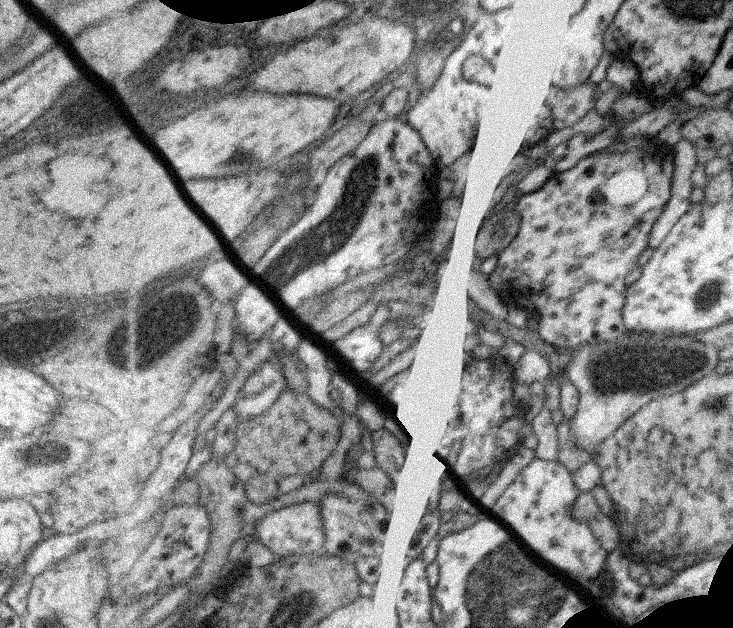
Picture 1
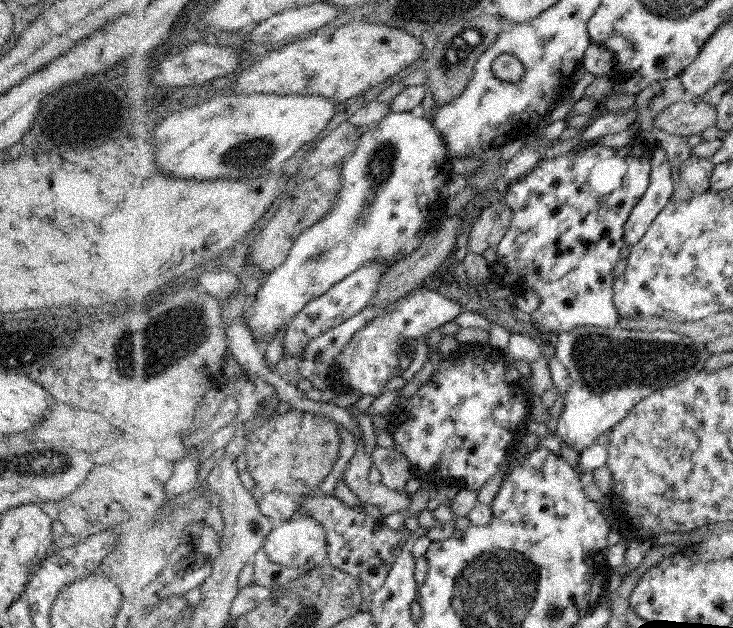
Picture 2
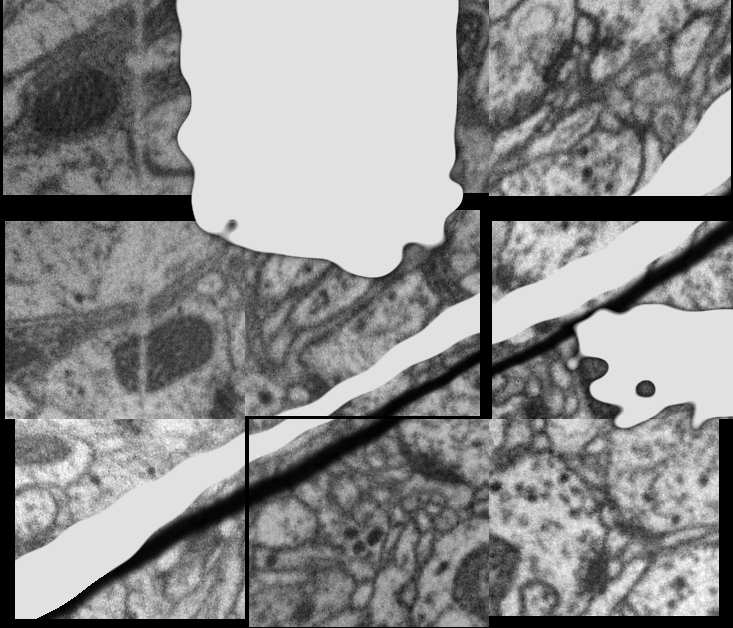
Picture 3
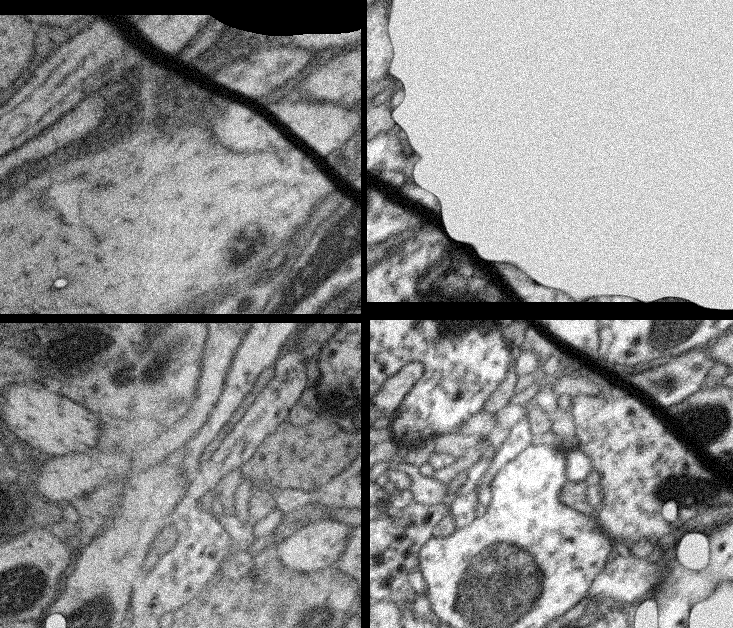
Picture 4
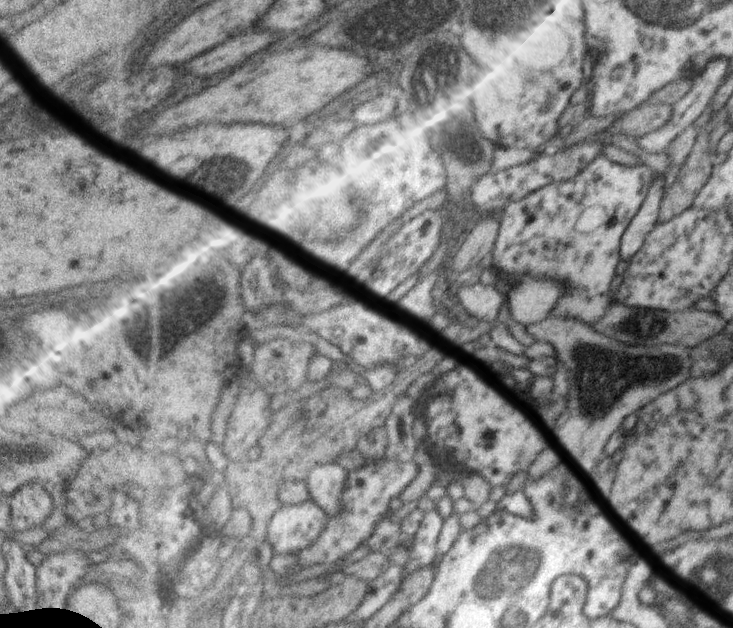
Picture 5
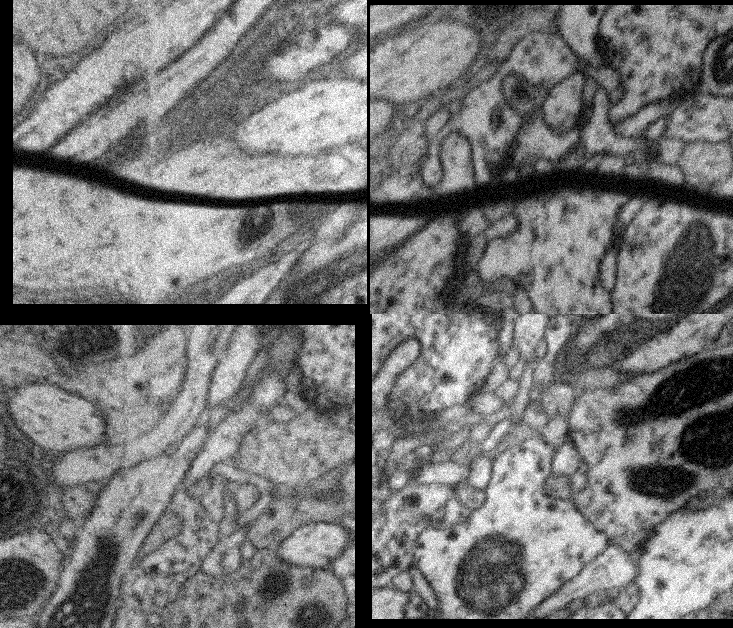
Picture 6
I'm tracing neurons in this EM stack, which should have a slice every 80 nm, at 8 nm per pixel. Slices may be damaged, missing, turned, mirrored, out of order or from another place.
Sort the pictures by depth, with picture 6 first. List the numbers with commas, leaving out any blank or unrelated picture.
6, 4, 1, 2, 3, 5

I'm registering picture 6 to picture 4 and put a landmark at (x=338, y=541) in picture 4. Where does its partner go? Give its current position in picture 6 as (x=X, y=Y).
(x=327, y=541)

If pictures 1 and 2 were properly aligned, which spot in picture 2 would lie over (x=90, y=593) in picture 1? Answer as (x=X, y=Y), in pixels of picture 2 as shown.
(x=110, y=603)

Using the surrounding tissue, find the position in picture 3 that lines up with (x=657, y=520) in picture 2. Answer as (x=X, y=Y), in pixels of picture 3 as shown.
(x=651, y=521)

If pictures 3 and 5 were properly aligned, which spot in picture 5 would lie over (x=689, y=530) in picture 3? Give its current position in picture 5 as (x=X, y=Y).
(x=686, y=539)

